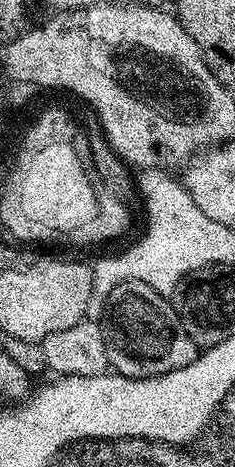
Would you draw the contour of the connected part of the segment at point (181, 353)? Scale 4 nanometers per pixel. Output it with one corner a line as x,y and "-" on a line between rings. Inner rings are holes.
135,279
118,283
115,287
109,288
104,302
106,302
106,308
102,311
102,319
100,318
104,349
109,366
117,374
127,375
129,379
147,379
153,375
172,373
198,358
200,349
192,341
192,337
184,333
184,325
180,325
178,315
169,298
161,295
156,289
152,289
152,285

